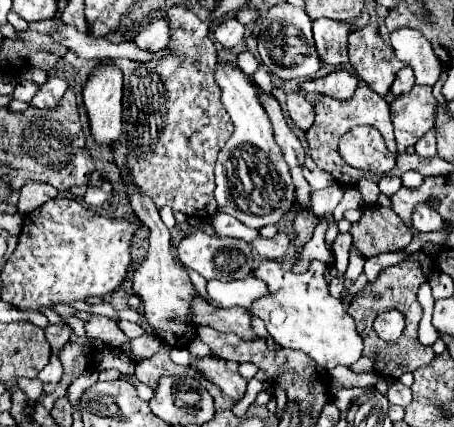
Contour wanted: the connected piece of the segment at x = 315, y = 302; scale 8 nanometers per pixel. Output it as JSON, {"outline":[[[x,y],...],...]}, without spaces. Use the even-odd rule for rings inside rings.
{"outline":[[[265,260],[255,268],[255,276],[269,284],[269,294],[259,298],[251,314],[255,316],[275,316],[275,332],[279,332],[279,346],[301,350],[313,358],[323,370],[333,370],[335,366],[351,366],[363,354],[363,340],[355,330],[355,320],[343,308],[339,298],[327,292],[323,278],[325,264],[313,260],[305,274],[285,272],[279,264]],[[275,290],[275,292],[273,292]]]}

